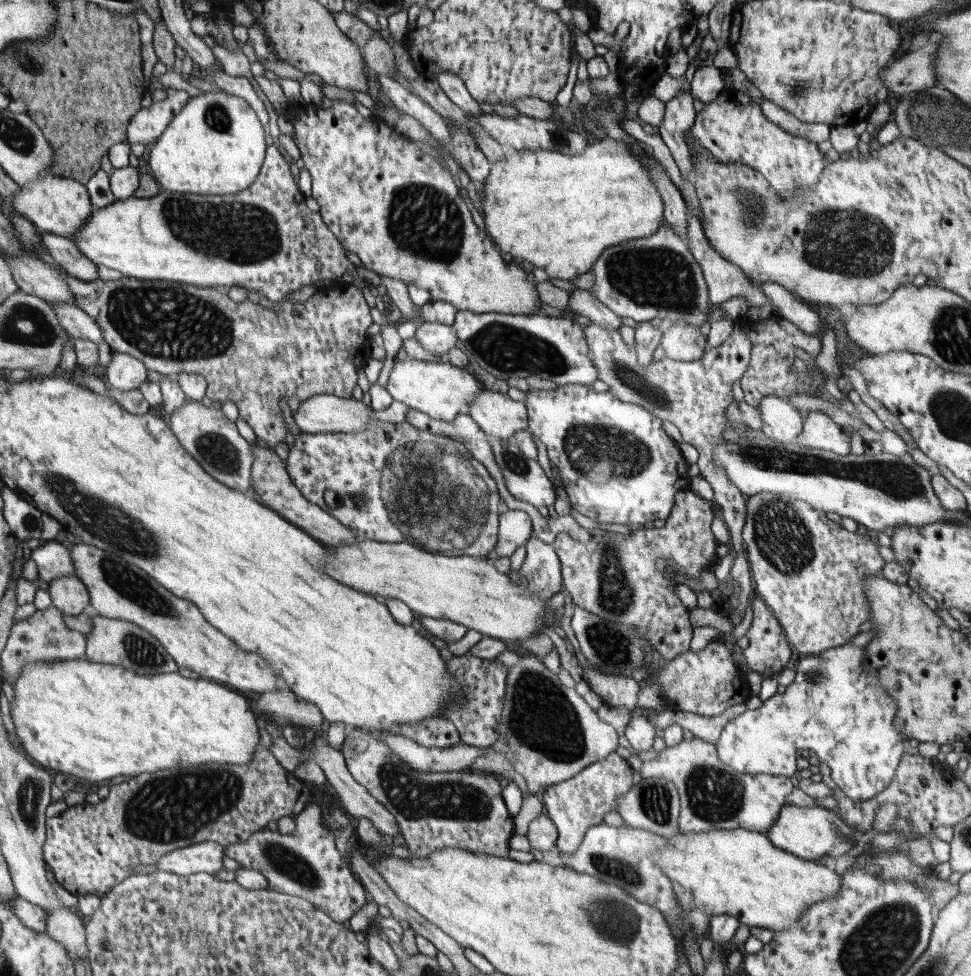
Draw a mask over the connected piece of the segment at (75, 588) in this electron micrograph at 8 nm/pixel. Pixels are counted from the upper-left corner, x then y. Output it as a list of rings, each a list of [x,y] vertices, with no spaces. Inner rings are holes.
[[[59,576],[49,582],[49,600],[51,606],[57,608],[63,616],[79,616],[83,608],[89,606],[91,596],[87,594],[87,586],[81,578],[73,576]]]

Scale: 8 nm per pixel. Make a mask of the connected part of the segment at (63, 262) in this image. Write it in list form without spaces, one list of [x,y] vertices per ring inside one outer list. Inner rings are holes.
[[[41,232],[41,242],[47,248],[47,254],[53,264],[57,264],[67,276],[83,280],[83,282],[93,282],[99,278],[97,266],[81,254],[81,250],[75,246],[73,240],[61,238],[51,232]]]

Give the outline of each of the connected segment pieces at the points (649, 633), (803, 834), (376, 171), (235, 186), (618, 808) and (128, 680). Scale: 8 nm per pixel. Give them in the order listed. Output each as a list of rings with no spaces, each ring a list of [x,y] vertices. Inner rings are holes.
[[[691,490],[677,492],[673,498],[673,508],[665,520],[665,528],[657,530],[639,530],[633,528],[631,534],[613,534],[601,536],[595,534],[587,544],[573,542],[567,534],[557,534],[553,540],[555,554],[561,562],[561,578],[563,578],[563,590],[571,596],[571,602],[575,608],[581,608],[589,614],[595,614],[607,622],[617,622],[623,626],[633,626],[637,634],[645,640],[645,644],[651,644],[665,660],[673,660],[675,656],[689,650],[691,640],[691,624],[689,624],[689,610],[681,604],[677,594],[673,594],[673,588],[681,582],[697,584],[699,572],[707,570],[709,566],[715,566],[715,548],[717,540],[711,532],[711,518],[715,516],[711,510],[713,502],[705,502],[703,498],[695,496]],[[657,560],[667,560],[667,572],[659,574],[655,570]]]
[[[785,804],[779,812],[777,822],[773,826],[769,826],[765,836],[771,840],[773,846],[777,846],[781,850],[795,854],[797,858],[817,862],[823,854],[831,856],[831,860],[847,854],[855,846],[859,832],[855,832],[855,828],[847,826],[847,822],[843,822],[843,818],[839,814],[835,814],[833,810],[825,810],[823,806],[797,808],[793,804]]]
[[[335,100],[329,110],[307,102],[289,104],[283,116],[287,116],[293,126],[293,142],[311,176],[311,198],[317,200],[325,226],[345,250],[351,250],[361,260],[365,270],[377,276],[389,276],[405,286],[413,284],[429,290],[431,304],[449,302],[459,312],[513,316],[539,312],[533,274],[525,274],[519,266],[509,266],[501,260],[495,244],[473,224],[447,166],[439,166],[417,144],[399,138],[391,128],[373,120],[371,114],[367,118],[359,116],[357,106],[345,100]]]
[[[225,92],[189,98],[149,150],[149,170],[159,188],[201,196],[231,196],[247,190],[261,174],[267,154],[265,132],[255,114],[247,100]]]
[[[649,776],[649,778],[635,778],[633,786],[627,794],[623,794],[617,804],[615,804],[615,812],[623,818],[623,822],[629,828],[637,828],[637,830],[649,830],[653,834],[659,834],[663,838],[669,836],[677,836],[681,834],[679,830],[679,794],[677,788],[671,780],[659,778],[659,776]]]
[[[87,658],[31,662],[23,668],[13,688],[13,704],[9,704],[19,746],[29,758],[35,758],[47,770],[73,774],[81,782],[103,782],[113,776],[133,778],[153,774],[175,766],[217,764],[249,764],[259,744],[259,732],[245,702],[245,696],[231,692],[229,686],[183,678],[171,674],[135,674],[117,664],[89,662]]]

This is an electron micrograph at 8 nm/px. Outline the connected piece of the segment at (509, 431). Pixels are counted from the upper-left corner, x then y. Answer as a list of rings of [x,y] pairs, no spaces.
[[[483,390],[471,402],[471,416],[477,426],[499,440],[513,440],[519,430],[525,430],[527,424],[527,406],[523,402],[513,402],[499,392]]]

